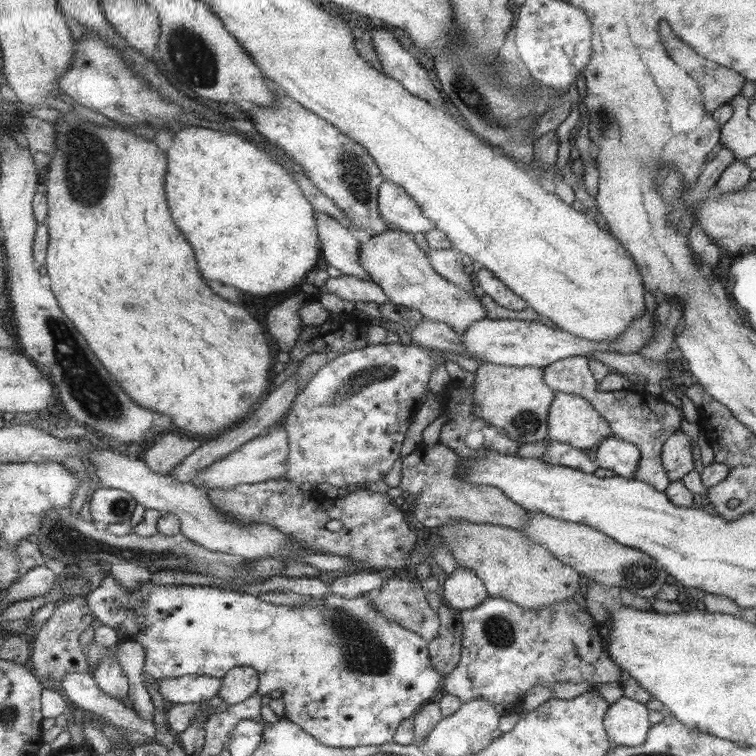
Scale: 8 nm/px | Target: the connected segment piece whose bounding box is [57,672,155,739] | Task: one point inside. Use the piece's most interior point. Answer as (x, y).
(81, 689)

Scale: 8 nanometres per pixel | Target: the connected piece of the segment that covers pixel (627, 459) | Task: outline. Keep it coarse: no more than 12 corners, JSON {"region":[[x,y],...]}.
{"region":[[611,436],[593,461],[629,479],[639,460],[633,443]]}

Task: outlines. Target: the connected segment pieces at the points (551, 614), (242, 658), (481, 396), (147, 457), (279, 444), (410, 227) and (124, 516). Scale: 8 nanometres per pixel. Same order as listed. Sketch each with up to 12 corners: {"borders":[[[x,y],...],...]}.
{"borders":[[[487,597],[461,611],[443,678],[502,715],[534,686],[619,682],[572,598],[529,610]],[[109,575],[96,624],[163,678],[256,671],[334,749],[433,696],[416,631],[372,595],[273,606]],[[480,363],[475,413],[513,442],[548,436],[543,370]],[[165,432],[142,461],[154,473],[171,470],[205,441]],[[269,429],[194,475],[197,488],[277,480],[288,433]],[[380,184],[384,225],[409,234],[434,228],[396,184]],[[100,485],[89,497],[101,526],[125,523],[136,499]]]}

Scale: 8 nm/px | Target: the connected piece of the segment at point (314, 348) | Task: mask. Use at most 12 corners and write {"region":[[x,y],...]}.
{"region":[[329,312],[302,327],[290,362],[307,353],[342,355],[395,344],[393,332],[349,313]]}

